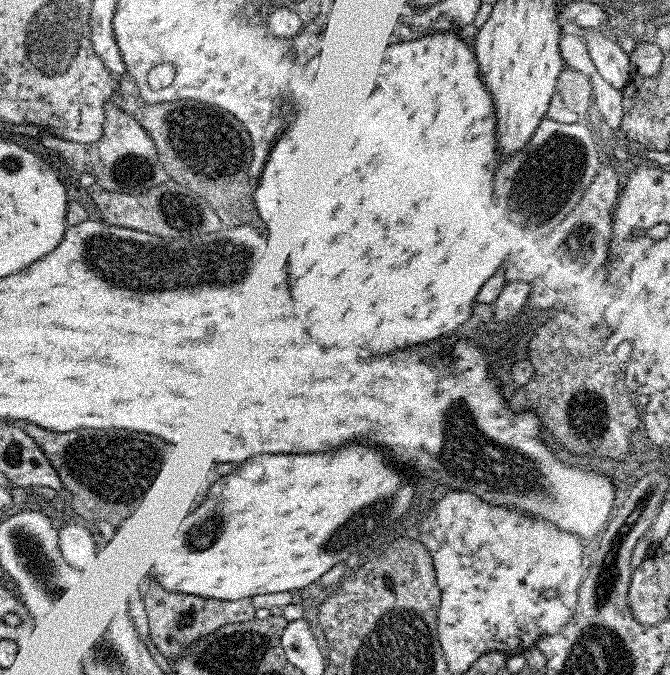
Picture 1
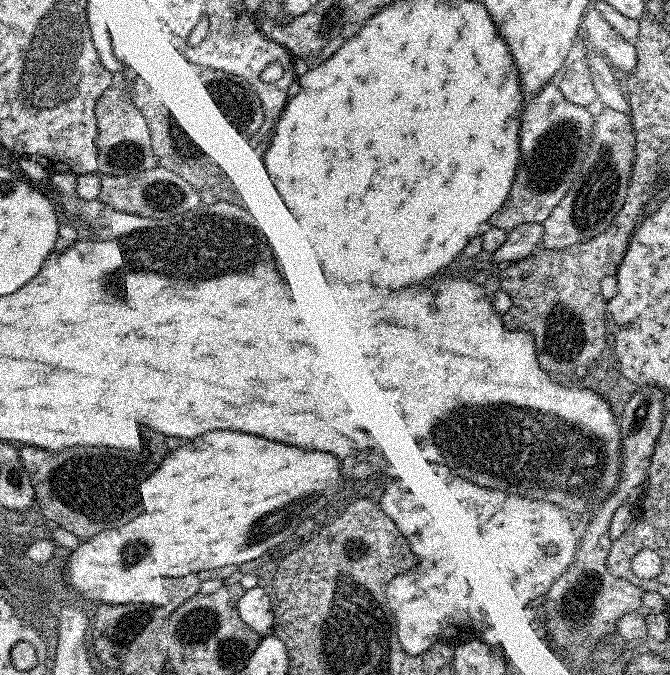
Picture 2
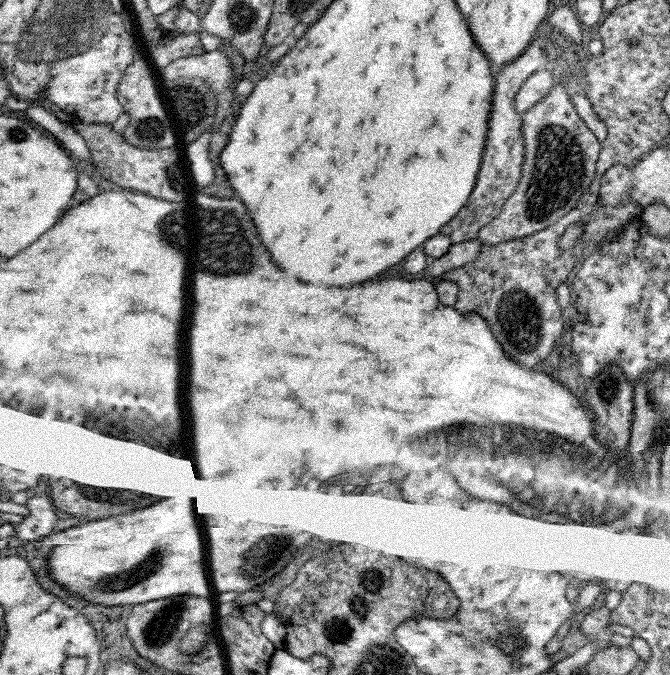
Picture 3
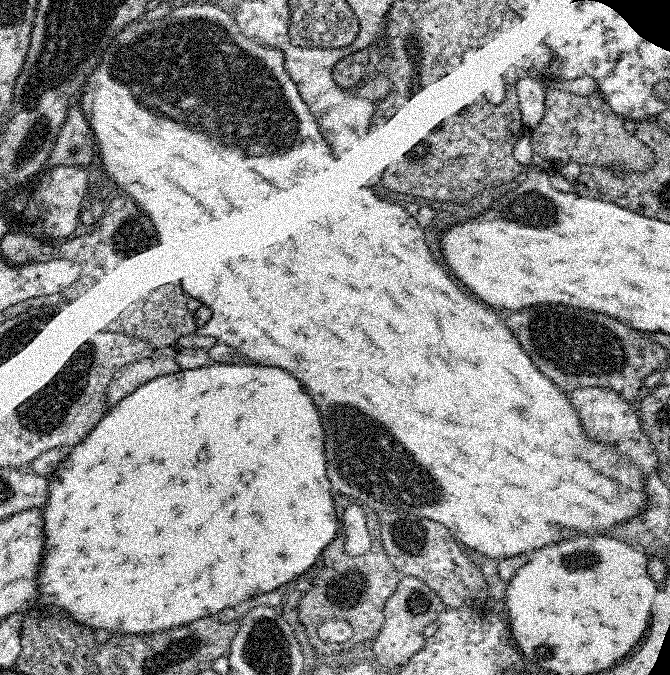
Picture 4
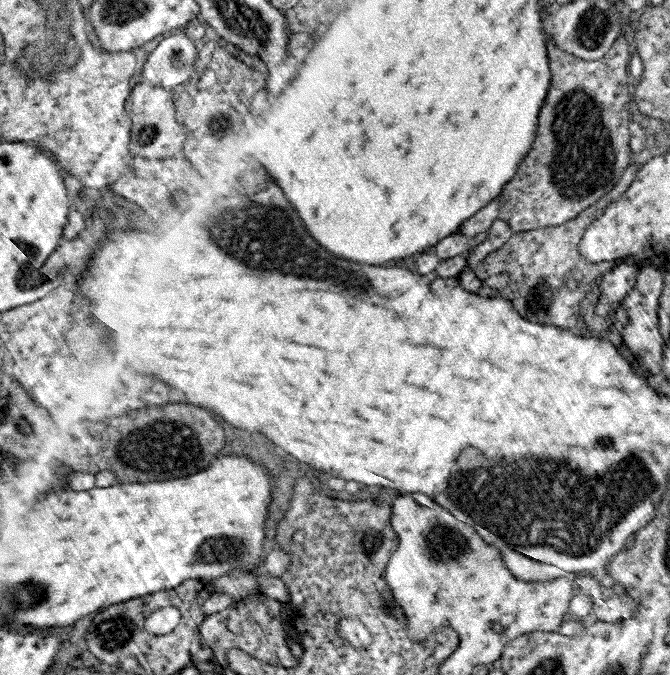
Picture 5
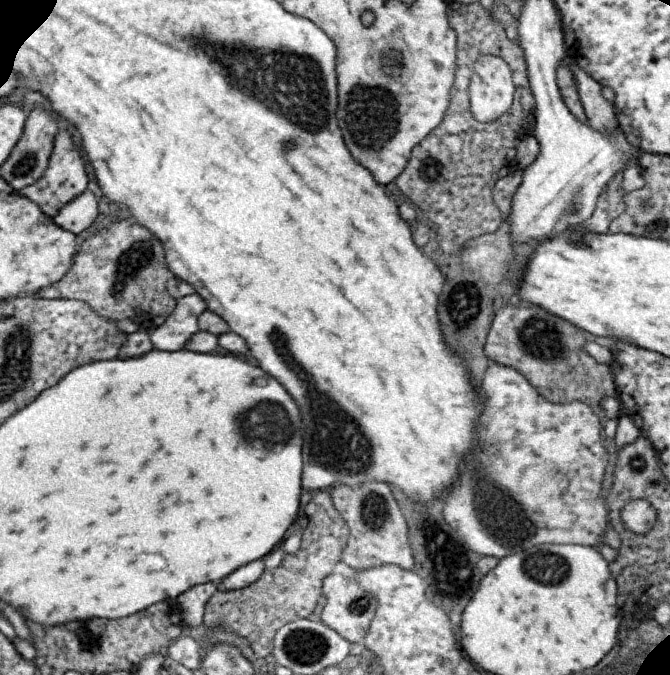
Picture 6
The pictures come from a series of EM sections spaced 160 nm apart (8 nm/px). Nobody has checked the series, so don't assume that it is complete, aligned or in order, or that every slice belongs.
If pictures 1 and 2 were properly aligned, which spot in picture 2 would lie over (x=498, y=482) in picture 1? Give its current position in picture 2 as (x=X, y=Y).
(x=481, y=438)

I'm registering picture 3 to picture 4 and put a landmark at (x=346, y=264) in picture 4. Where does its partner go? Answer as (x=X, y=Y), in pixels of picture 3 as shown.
(x=333, y=401)

